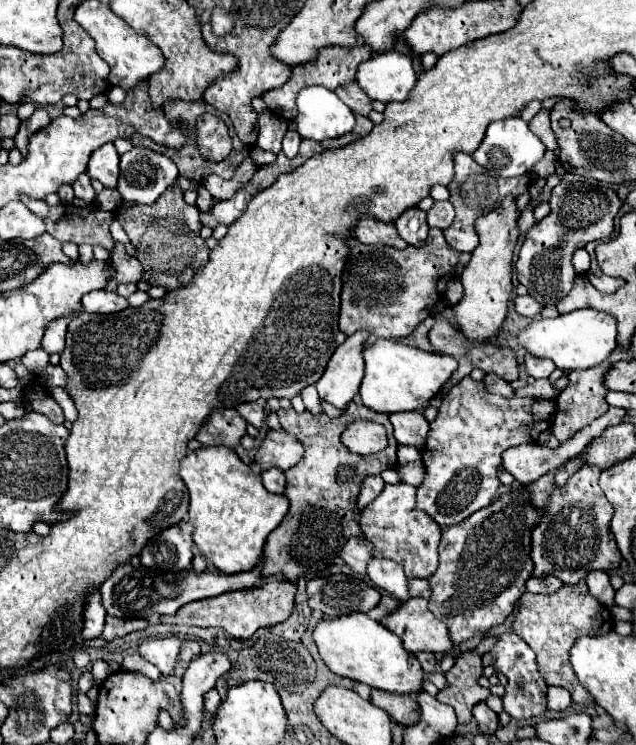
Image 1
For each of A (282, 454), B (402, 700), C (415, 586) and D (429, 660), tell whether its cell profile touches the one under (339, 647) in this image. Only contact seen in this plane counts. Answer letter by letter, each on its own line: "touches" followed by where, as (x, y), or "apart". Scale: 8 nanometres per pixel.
A: apart
B: touches (391, 691)
C: apart
D: touches (420, 663)

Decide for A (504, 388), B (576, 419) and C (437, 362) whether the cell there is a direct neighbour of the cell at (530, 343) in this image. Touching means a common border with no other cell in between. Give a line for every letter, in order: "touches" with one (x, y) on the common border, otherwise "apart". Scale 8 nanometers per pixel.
A: apart
B: touches (589, 367)
C: apart

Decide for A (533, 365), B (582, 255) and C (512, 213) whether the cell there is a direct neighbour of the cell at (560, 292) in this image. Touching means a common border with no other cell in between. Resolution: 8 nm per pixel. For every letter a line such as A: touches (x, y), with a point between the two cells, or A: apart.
A: apart
B: touches (571, 259)
C: touches (520, 242)

